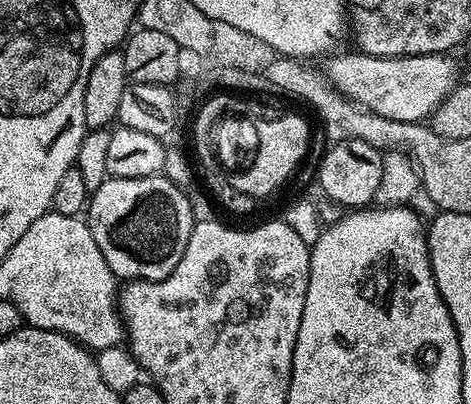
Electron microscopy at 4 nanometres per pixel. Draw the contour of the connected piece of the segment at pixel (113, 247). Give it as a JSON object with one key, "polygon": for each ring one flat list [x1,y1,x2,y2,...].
{"polygon":[[164,174,139,179,115,179,108,177,99,188,93,191,88,200,88,222,92,237,96,237,96,245,100,245,100,253,104,253,106,263,115,277,122,281,136,279,163,279,180,265,180,257,184,257,184,249,188,245,190,230,196,222,196,214,190,208,187,192,178,187]]}

